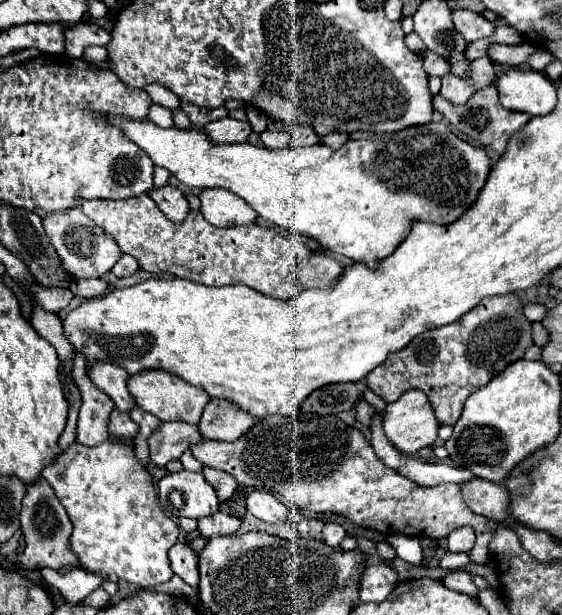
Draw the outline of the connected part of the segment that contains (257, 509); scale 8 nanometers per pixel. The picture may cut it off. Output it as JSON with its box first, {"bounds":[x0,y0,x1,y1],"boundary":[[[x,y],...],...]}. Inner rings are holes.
{"bounds":[246,491,288,523],"boundary":[[[254,491],[246,497],[246,509],[266,523],[282,523],[288,517],[288,509],[268,491]]]}

